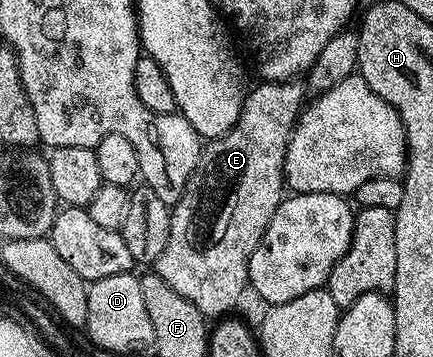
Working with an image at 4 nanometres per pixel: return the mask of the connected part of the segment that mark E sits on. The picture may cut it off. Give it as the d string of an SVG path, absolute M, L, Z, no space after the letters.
M268 81L258 82L258 87L248 92L245 97L245 104L241 110L241 116L235 126L233 126L226 135L220 135L218 139L210 139L202 146L201 156L199 157L199 165L195 169L195 173L191 173L191 177L187 181L187 185L183 189L183 197L179 197L177 203L172 204L169 216L171 217L171 237L167 237L167 249L163 249L163 253L159 256L155 264L155 274L163 277L163 281L167 281L167 285L171 285L171 289L175 289L181 297L187 297L187 301L191 301L191 305L195 305L195 309L199 309L206 317L225 317L230 314L229 311L241 299L241 294L247 291L249 287L249 262L251 261L251 253L255 253L255 245L259 245L259 241L263 237L263 233L267 229L267 225L271 221L271 217L275 217L275 209L281 204L283 198L283 188L285 182L285 154L287 153L287 145L289 139L293 135L293 129L297 125L301 112L306 106L307 87L301 81L286 81L283 83L271 83Z

